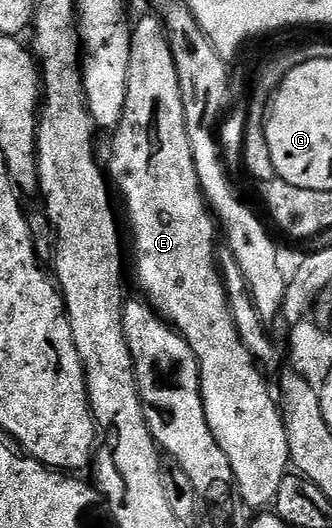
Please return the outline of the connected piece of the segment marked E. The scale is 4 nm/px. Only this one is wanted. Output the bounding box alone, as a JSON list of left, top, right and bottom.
[107,16,291,512]

